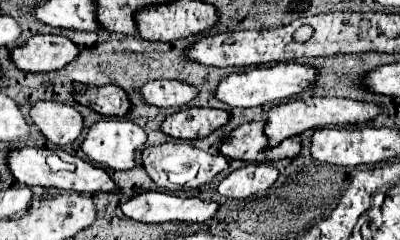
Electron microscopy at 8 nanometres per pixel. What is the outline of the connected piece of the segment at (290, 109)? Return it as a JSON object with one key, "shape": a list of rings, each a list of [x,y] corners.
{"shape":[[[310,97],[310,99],[294,99],[288,103],[280,103],[268,111],[266,117],[266,137],[270,145],[278,145],[288,137],[300,135],[306,129],[316,129],[324,125],[346,125],[346,123],[368,123],[382,113],[382,103],[372,101],[354,101],[342,97]]]}

